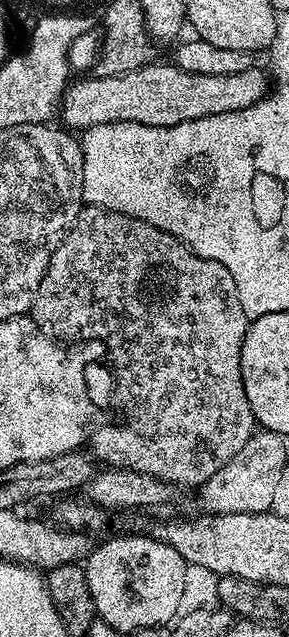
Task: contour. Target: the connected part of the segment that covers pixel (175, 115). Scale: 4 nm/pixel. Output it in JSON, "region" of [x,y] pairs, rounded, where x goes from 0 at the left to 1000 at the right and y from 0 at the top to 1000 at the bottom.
{"region":[[[522,96],[426,118],[343,118],[284,124],[273,130],[246,129],[215,151],[211,192],[270,209],[363,193],[592,199],[637,190],[678,190],[692,184],[734,184],[747,177],[817,177],[830,171],[858,171],[927,148],[924,113],[917,118],[893,102],[872,102],[830,115],[789,115],[775,121],[720,121],[706,115],[651,115],[588,96],[547,97]]]}

